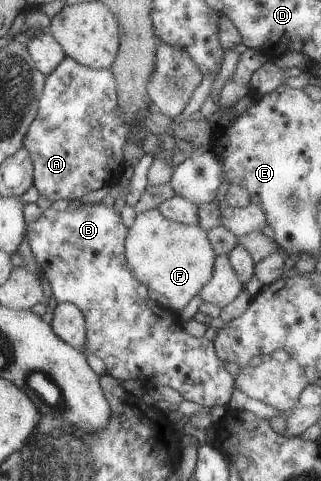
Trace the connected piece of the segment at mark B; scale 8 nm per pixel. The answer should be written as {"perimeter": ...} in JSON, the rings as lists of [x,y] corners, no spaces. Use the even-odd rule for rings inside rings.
{"perimeter":[[[83,203],[77,210],[65,209],[64,211],[56,211],[50,207],[43,211],[39,220],[26,223],[26,228],[26,235],[27,238],[29,238],[29,244],[36,258],[36,262],[41,266],[47,280],[49,280],[49,284],[51,284],[52,296],[57,300],[57,303],[71,302],[75,304],[77,308],[81,309],[87,324],[85,351],[87,353],[91,352],[92,354],[95,354],[95,356],[99,356],[105,363],[106,372],[109,372],[113,378],[117,378],[117,380],[121,380],[121,382],[131,380],[131,378],[142,381],[142,384],[147,390],[150,387],[171,386],[171,388],[175,388],[177,392],[180,392],[185,399],[194,402],[199,406],[228,406],[229,400],[231,400],[231,394],[233,394],[233,391],[237,388],[233,376],[226,370],[224,362],[217,356],[213,341],[207,339],[205,336],[193,337],[183,329],[179,320],[175,320],[175,314],[173,314],[173,312],[169,312],[169,310],[159,312],[159,310],[157,310],[159,306],[150,298],[149,288],[147,288],[145,284],[141,284],[141,282],[135,278],[135,274],[131,272],[131,268],[129,268],[129,264],[127,264],[127,258],[125,256],[125,239],[127,238],[127,234],[129,234],[129,230],[123,223],[121,216],[117,214],[117,209],[115,209],[115,207],[107,207],[102,203],[94,205],[91,203]]]}

